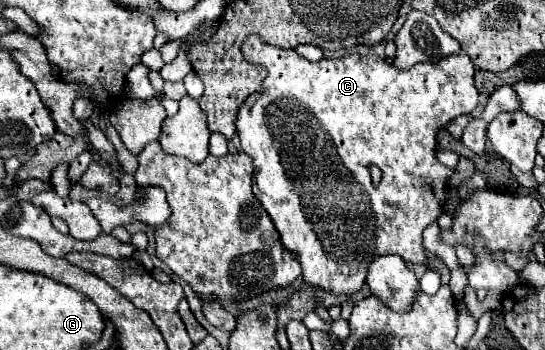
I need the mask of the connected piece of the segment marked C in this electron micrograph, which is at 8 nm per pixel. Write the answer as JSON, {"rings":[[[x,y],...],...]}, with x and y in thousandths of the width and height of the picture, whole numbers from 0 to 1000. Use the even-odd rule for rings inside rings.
{"rings":[[[461,97],[446,120],[442,149],[446,149],[446,160],[457,183],[479,183],[494,206],[494,217],[483,229],[479,257],[461,269],[442,297],[439,326],[435,326],[435,349],[431,349],[439,400],[442,400],[442,423],[446,423],[450,440],[457,440],[464,451],[464,474],[468,474],[462,549],[472,560],[472,571],[483,583],[490,611],[497,617],[501,640],[508,646],[508,657],[516,669],[516,691],[523,697],[523,709],[549,731],[549,749],[556,760],[556,794],[567,811],[589,817],[593,829],[604,829],[611,840],[640,840],[644,846],[670,806],[677,743],[684,743],[699,726],[728,726],[747,754],[776,754],[780,726],[776,726],[772,663],[780,657],[783,640],[798,634],[802,617],[809,611],[813,577],[817,577],[817,560],[820,560],[817,514],[831,497],[828,480],[817,480],[813,469],[806,469],[798,457],[798,411],[802,411],[798,389],[809,366],[817,366],[839,331],[861,326],[875,303],[875,280],[879,280],[879,263],[868,240],[872,194],[868,194],[861,160],[842,149],[842,154],[831,154],[824,166],[806,171],[802,183],[765,183],[754,200],[728,200],[721,183],[714,183],[710,171],[703,171],[695,160],[659,160],[659,154],[644,154],[644,160],[633,160],[633,166],[593,166],[585,177],[567,177],[556,160],[549,160],[541,143],[519,143],[519,137],[497,131],[497,126],[483,120],[479,109],[472,109],[468,97]],[[677,469],[695,474],[699,491],[703,491],[703,509],[692,531],[684,526],[681,497],[673,486]]]}

